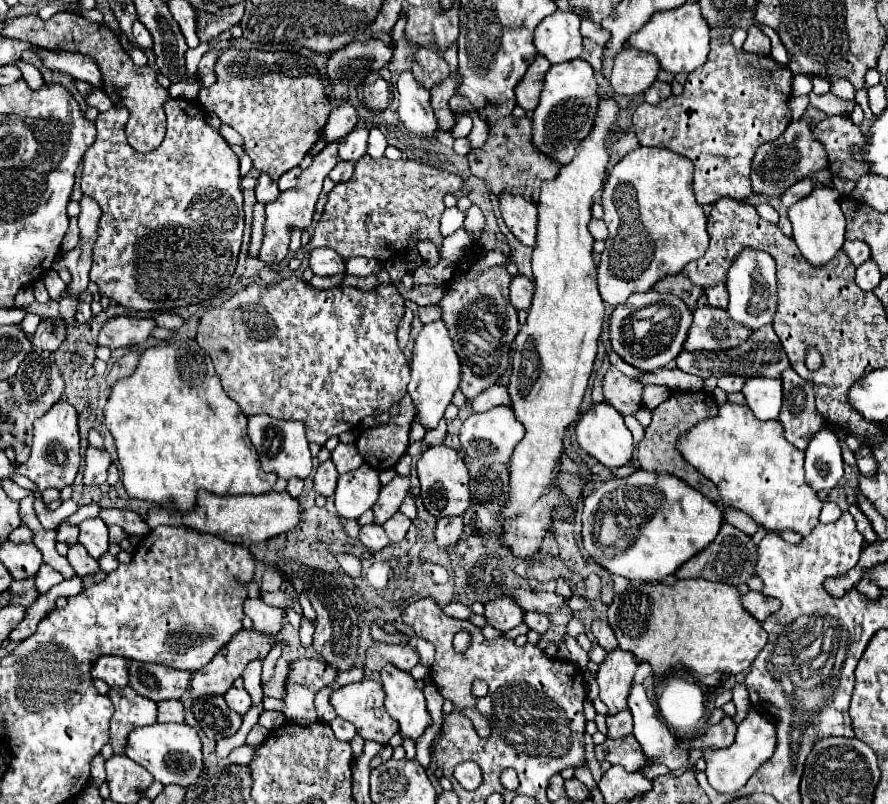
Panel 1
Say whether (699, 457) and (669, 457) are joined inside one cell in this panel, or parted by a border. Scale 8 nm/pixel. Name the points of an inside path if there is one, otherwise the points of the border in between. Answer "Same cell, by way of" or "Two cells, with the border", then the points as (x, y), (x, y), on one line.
Two cells, with the border (690, 430), (679, 438), (677, 450), (685, 457), (686, 463), (694, 466), (703, 476), (706, 476), (713, 482)

